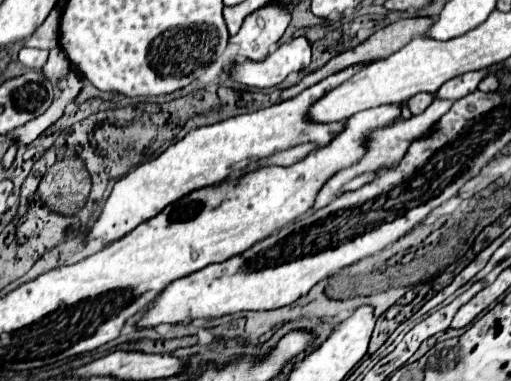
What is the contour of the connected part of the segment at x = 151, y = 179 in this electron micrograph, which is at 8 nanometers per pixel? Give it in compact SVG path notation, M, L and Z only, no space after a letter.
M350 66L342 70L340 74L332 74L324 78L322 82L302 90L298 96L262 108L252 114L242 114L234 116L228 120L222 120L212 126L196 128L188 132L182 140L172 144L168 150L164 150L160 156L136 166L128 174L124 174L116 184L114 190L110 192L102 214L96 218L96 222L90 226L86 232L84 242L92 242L102 238L104 244L116 242L124 238L124 234L132 232L140 222L146 222L148 218L154 218L160 214L168 204L184 198L186 194L214 186L224 182L226 178L232 176L232 172L244 170L248 164L254 164L266 156L272 156L280 150L304 144L304 142L318 142L318 144L328 144L334 136L338 136L344 130L345 124L334 122L334 124L314 124L306 118L308 108L325 96L330 90L340 86L344 80L352 78L360 68L364 66Z

